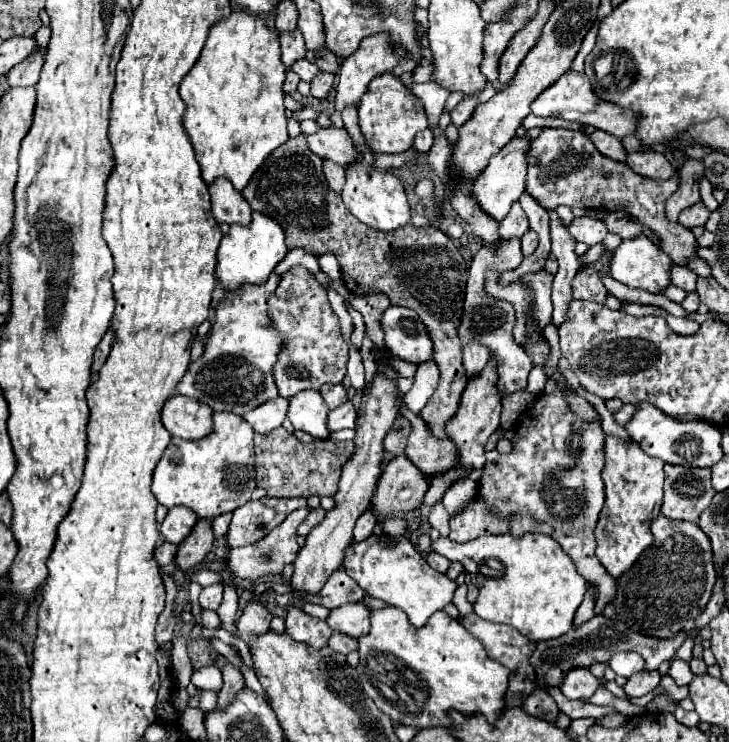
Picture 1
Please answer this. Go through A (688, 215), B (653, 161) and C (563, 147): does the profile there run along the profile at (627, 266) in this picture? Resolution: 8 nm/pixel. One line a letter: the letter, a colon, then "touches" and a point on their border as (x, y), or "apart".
A: apart
B: apart
C: touches (663, 252)

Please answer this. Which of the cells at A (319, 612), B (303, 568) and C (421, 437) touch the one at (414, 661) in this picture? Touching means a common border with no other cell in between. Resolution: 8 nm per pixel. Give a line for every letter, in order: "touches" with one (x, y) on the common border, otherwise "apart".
A: apart
B: apart
C: apart

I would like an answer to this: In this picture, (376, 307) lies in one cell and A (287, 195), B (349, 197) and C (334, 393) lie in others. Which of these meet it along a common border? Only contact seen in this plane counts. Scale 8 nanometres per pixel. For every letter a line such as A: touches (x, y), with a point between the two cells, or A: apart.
A: touches (374, 293)
B: apart
C: apart

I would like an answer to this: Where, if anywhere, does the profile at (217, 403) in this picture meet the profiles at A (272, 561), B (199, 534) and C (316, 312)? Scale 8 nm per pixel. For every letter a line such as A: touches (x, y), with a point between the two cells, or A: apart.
A: apart
B: apart
C: touches (279, 334)

